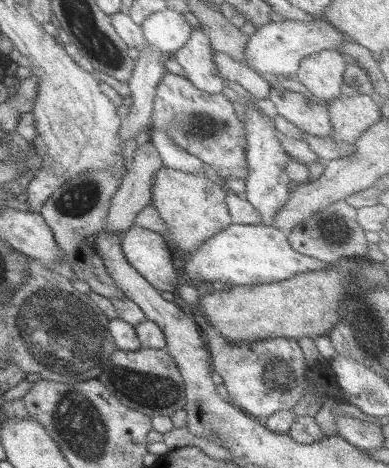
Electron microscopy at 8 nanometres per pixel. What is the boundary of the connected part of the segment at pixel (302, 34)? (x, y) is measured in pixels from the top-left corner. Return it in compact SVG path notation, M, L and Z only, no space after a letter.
M316 18L314 22L296 22L296 20L270 21L268 24L257 28L252 36L249 36L245 46L245 60L238 60L257 73L264 75L294 76L300 68L303 58L309 54L324 51L336 52L337 48L348 37L342 32L334 30L328 22Z

